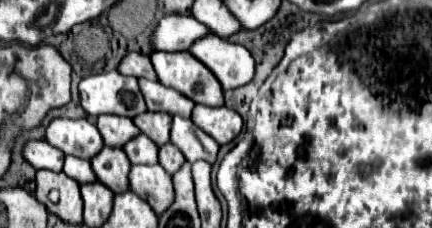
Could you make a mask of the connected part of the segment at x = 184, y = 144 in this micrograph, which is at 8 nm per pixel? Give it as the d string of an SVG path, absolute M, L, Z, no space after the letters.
M173 116L171 126L171 142L183 152L183 156L193 164L195 160L205 160L213 164L217 160L219 144L197 128L191 120L183 120L181 116Z

